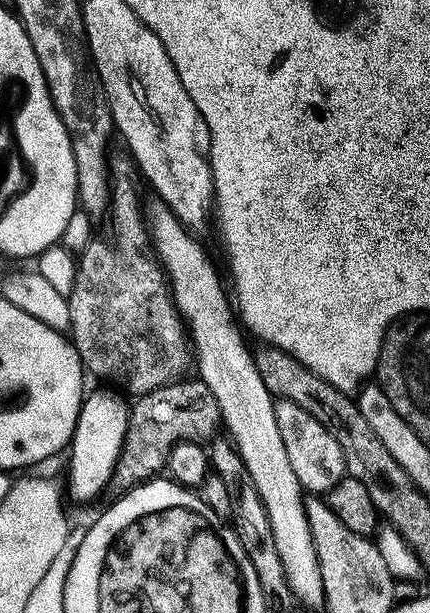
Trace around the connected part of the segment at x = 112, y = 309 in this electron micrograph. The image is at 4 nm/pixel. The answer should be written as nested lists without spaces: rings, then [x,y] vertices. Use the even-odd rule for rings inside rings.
[[[115,157],[110,173],[110,242],[90,242],[77,259],[78,278],[69,298],[69,333],[91,375],[119,382],[126,386],[127,395],[145,396],[169,387],[181,375],[178,373],[186,366],[188,334],[174,305],[166,271],[157,257],[151,256],[152,239],[138,195],[136,167],[129,157]]]

